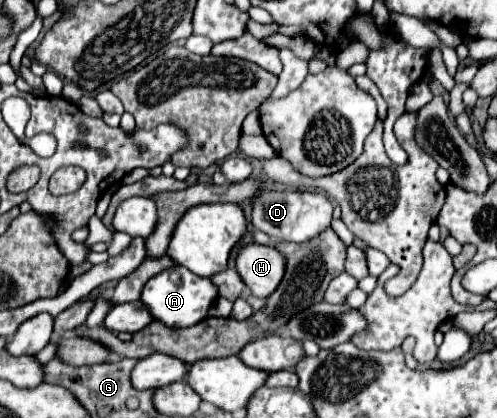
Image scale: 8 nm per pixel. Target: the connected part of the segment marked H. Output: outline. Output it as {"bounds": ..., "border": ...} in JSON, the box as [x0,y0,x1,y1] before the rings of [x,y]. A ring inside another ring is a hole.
{"bounds":[236,242,286,298],"border":[[[250,242],[236,254],[236,270],[242,282],[258,298],[268,298],[282,280],[286,260],[274,246]]]}

